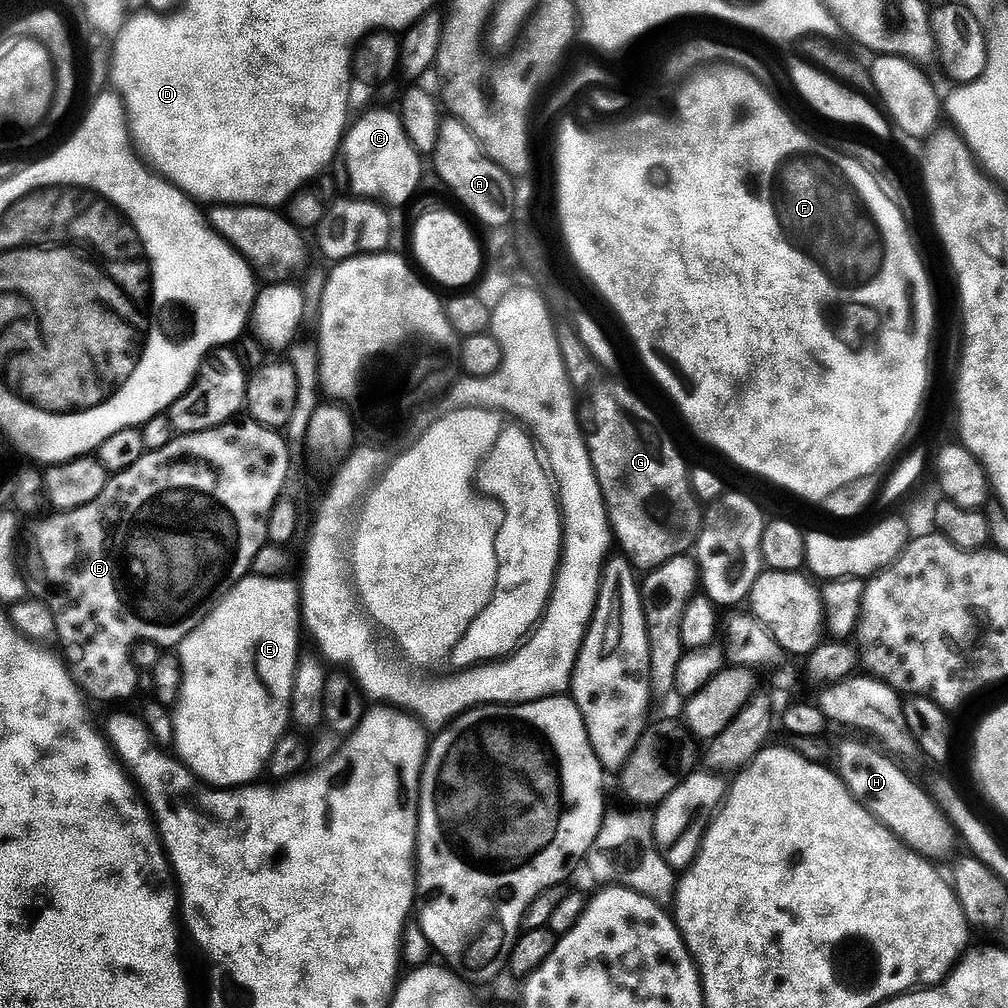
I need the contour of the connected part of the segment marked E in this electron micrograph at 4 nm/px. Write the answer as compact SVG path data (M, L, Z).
M245 578L242 582L238 582L230 590L230 594L226 594L226 598L222 598L222 602L218 602L218 606L206 618L206 622L202 622L202 626L198 626L198 630L191 632L178 646L178 659L184 677L182 678L182 694L174 705L173 712L176 713L172 716L172 740L176 743L174 752L180 763L186 765L197 780L213 789L242 788L259 781L265 775L270 762L270 754L274 754L274 746L278 746L278 742L289 731L292 719L292 687L296 677L296 663L300 661L302 655L296 631L301 631L302 617L301 589L295 579L294 581L288 579L257 579L254 582L256 584L251 584L252 580Z

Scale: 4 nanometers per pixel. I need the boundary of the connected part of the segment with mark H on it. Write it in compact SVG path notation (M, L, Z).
M844 740L834 748L835 771L852 791L853 798L875 820L882 822L882 826L890 829L913 852L941 862L955 850L956 840L958 844L956 825L929 791L927 793L918 781L911 780L891 755L882 752L860 740Z

